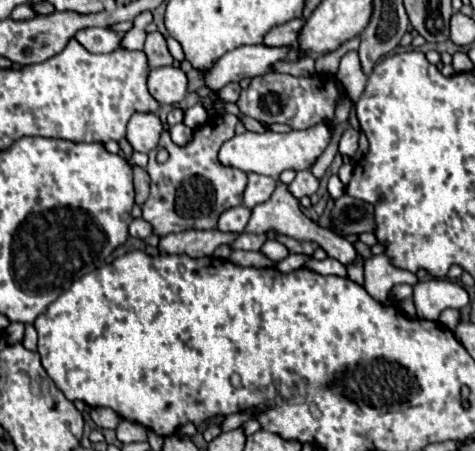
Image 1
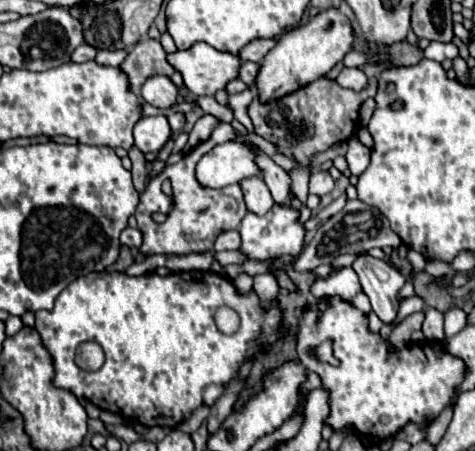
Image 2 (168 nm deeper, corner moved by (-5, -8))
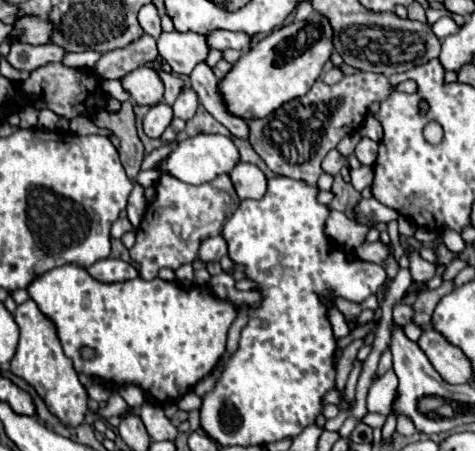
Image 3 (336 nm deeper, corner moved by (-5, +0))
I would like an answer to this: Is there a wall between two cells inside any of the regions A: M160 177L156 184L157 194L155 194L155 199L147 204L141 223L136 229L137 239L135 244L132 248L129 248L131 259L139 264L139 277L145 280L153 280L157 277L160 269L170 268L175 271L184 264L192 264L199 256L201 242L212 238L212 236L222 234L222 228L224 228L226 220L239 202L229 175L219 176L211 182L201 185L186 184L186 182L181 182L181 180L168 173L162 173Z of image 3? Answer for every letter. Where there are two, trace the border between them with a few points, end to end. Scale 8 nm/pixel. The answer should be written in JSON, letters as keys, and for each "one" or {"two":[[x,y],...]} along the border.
{"A":"one"}

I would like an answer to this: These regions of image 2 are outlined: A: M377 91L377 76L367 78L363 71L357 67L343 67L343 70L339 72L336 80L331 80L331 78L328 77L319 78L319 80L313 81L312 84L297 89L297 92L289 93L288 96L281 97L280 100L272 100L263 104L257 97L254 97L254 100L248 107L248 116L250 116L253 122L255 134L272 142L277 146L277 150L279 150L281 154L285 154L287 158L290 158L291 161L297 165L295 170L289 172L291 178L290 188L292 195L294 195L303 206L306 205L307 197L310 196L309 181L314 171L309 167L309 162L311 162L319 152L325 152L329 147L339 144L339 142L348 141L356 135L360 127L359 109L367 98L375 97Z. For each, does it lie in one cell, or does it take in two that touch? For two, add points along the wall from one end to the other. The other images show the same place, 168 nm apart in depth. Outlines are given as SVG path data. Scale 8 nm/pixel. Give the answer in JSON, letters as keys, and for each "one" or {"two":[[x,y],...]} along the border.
{"A":{"two":[[368,78],[367,83],[360,90],[343,87],[336,80]]}}

